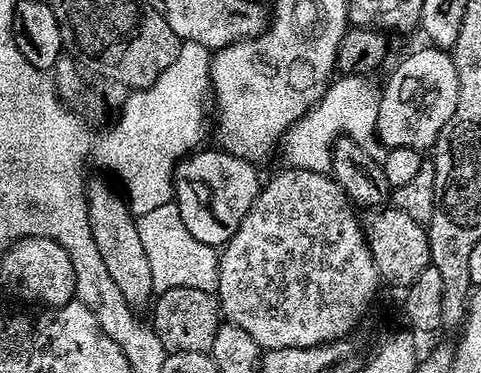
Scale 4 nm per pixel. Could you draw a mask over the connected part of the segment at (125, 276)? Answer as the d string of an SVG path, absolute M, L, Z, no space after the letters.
M100 179L94 180L93 183L91 180L87 184L86 194L94 245L98 245L98 253L102 253L102 261L106 264L110 277L114 277L114 285L122 289L122 297L126 297L128 303L147 304L154 295L150 261L146 257L146 249L142 249L142 237L138 237L136 219L129 211L127 202L117 192L116 196Z

